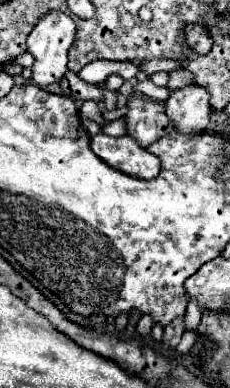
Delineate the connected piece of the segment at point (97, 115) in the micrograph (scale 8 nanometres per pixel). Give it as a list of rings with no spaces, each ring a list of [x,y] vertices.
[[[85,100],[85,104],[81,106],[81,114],[89,120],[95,120],[97,124],[101,124],[101,110],[99,110],[99,104],[93,102],[93,100]]]

